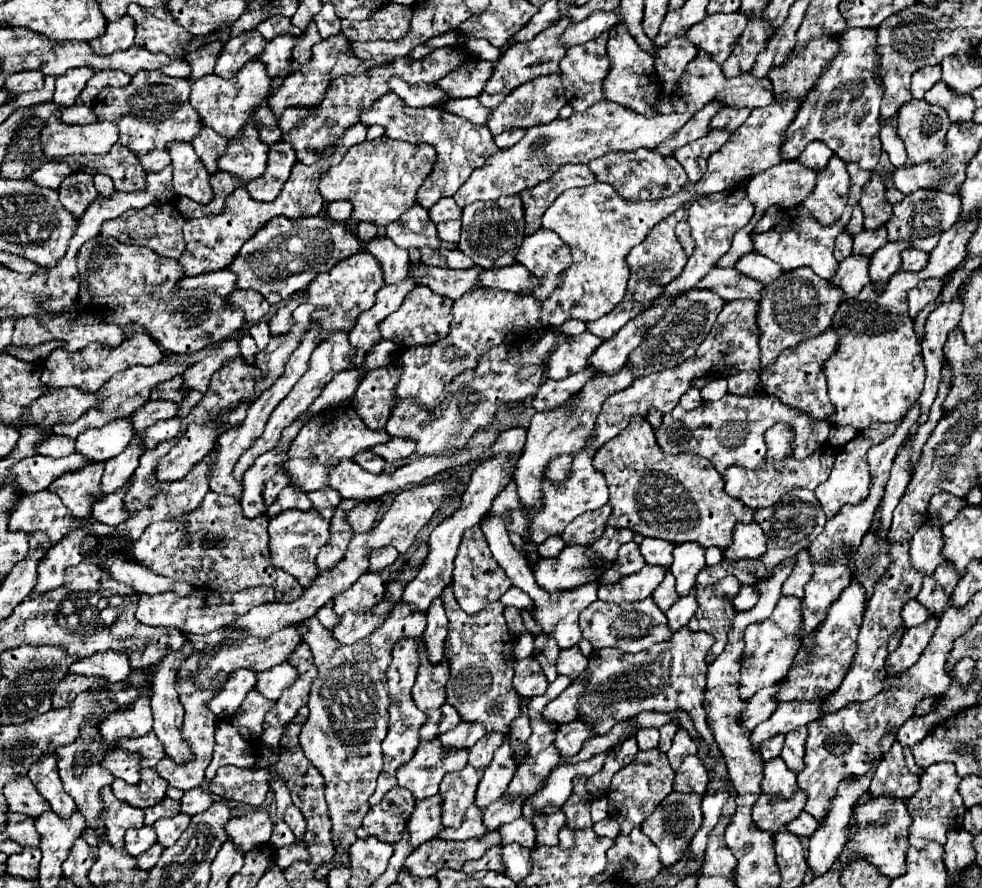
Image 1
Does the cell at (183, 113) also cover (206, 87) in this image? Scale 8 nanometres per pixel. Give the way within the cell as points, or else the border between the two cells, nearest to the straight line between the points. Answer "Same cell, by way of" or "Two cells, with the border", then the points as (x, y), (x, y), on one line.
Two cells, with the border (191, 83), (191, 93), (189, 102), (190, 105), (198, 112), (198, 115), (200, 116), (201, 126)

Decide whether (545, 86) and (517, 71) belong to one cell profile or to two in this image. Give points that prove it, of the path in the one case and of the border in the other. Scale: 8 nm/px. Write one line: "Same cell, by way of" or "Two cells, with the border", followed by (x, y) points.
Two cells, with the border (491, 110), (501, 106), (506, 95), (509, 95), (515, 88), (521, 87), (524, 83), (532, 82), (534, 79), (559, 72)

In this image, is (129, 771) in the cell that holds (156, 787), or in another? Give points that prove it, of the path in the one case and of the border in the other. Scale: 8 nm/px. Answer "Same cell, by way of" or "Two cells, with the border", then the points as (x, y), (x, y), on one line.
Two cells, with the border (115, 779), (121, 779), (123, 780), (123, 782), (128, 783), (128, 785), (137, 785), (141, 781), (141, 772), (143, 768)

